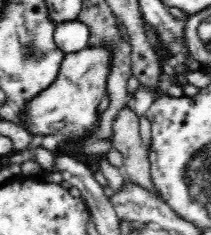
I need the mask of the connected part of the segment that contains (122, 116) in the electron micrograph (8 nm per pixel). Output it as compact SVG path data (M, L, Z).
M127 105L118 110L112 120L112 146L123 154L122 171L128 182L148 191L152 197L163 200L152 180L149 155L138 133L138 120L139 114Z

